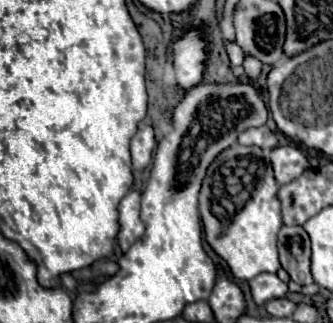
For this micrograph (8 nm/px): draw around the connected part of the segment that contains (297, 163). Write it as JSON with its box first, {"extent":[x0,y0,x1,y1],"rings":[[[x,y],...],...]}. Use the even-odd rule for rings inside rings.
{"extent":[270,146,310,184],"rings":[[[278,146],[270,152],[270,162],[278,184],[288,184],[296,180],[306,168],[310,168],[308,158],[296,146]]]}

